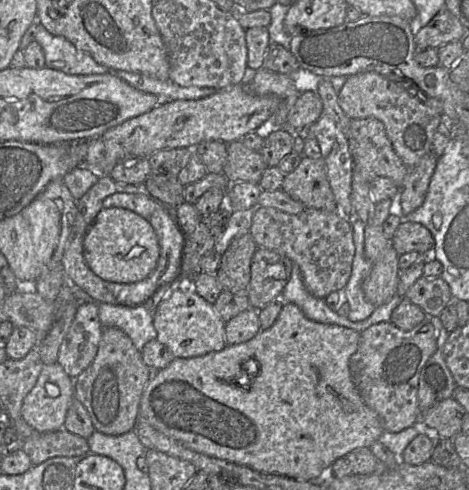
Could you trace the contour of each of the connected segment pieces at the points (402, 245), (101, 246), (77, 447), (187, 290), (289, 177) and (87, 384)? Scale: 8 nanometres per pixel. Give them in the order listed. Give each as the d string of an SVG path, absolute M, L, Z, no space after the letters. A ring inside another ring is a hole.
M402 220L393 235L391 245L399 256L409 252L418 252L429 257L435 247L435 240L425 226Z
M103 208L89 227L83 241L88 267L100 278L115 283L135 283L156 268L160 247L152 225L139 214L125 208Z
M64 428L46 433L34 431L30 437L21 440L20 448L29 456L32 466L53 457L85 456L90 453L87 439Z
M190 285L175 286L158 305L153 314L156 339L165 345L175 358L191 358L210 352L218 352L228 344L225 339L226 323L214 305L199 296Z
M303 157L298 167L285 176L281 190L292 199L301 202L306 209L317 209L328 212L338 211L333 192L327 178L325 161L322 157L318 159Z
M103 327L98 351L91 364L74 379L74 397L85 407L94 429L106 435L135 430L143 391L153 371L144 363L142 352L117 327Z

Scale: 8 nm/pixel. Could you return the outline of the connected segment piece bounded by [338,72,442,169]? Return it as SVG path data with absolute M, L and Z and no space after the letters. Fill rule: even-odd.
M375 72L347 77L338 102L350 119L375 118L383 123L392 147L403 164L412 169L432 149L441 115L414 97L403 86Z

